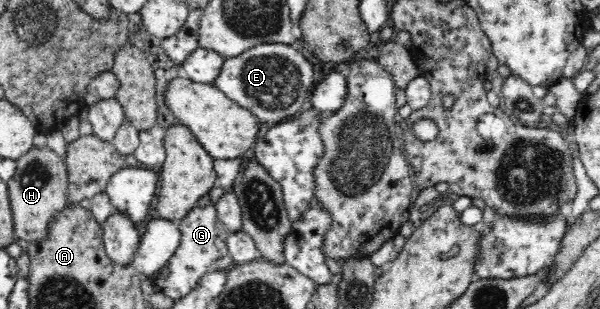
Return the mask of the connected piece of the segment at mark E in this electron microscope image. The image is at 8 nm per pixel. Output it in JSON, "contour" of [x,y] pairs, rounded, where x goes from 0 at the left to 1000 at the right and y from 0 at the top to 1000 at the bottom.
{"contour":[[[433,139],[395,184],[373,191],[357,282],[383,327],[415,359],[430,398],[480,392],[510,333],[513,304],[532,249],[530,214],[515,201],[503,168],[477,139]]]}

